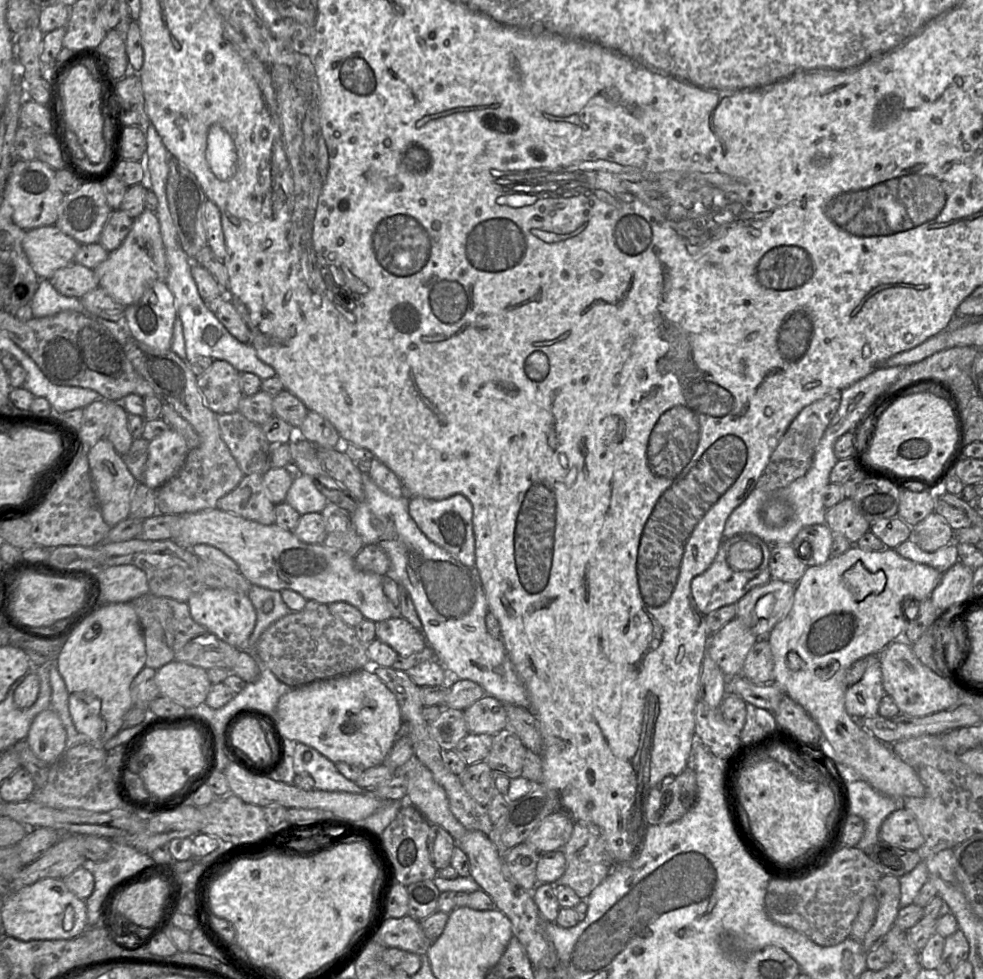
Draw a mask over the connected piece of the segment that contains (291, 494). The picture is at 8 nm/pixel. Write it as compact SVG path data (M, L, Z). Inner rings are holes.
M295 475L287 492L284 502L292 506L300 515L311 512L321 513L328 503L325 495L316 487L313 477L315 476Z

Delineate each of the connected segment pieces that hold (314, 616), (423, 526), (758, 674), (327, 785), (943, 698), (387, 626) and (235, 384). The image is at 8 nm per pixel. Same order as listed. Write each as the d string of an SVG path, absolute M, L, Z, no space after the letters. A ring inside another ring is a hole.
M307 600L305 607L272 623L260 636L255 646L255 654L284 684L302 686L313 681L334 678L370 666L367 645L363 644L355 632L338 616L331 613L327 604Z
M462 494L442 500L414 496L408 501L408 511L419 529L435 544L446 549L453 557L469 568L475 566L475 538L473 532L473 508Z
M759 639L749 651L741 675L754 684L774 683L774 661L767 639Z
M297 742L295 746L293 769L295 774L308 772L313 778L317 790L349 793L362 793L365 791L357 783L343 776L337 770L334 762L316 749L301 742Z
M899 639L883 649L881 653L872 655L879 655L879 664L882 672L882 686L886 695L894 700L901 714L912 717L925 717L951 709L958 704L957 690L953 688L945 678L921 663L914 654L911 645L904 639Z
M401 615L375 623L376 638L392 647L398 655L417 653L428 645L423 632Z
M214 360L210 369L197 378L198 388L205 404L215 414L238 411L243 392L240 387L240 372L224 360Z

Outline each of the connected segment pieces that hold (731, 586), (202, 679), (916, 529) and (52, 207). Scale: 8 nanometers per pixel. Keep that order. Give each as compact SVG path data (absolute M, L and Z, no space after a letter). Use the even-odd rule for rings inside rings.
M750 533L737 534L732 538L724 539L710 567L692 580L691 593L697 609L703 615L708 615L723 606L737 604L750 590L767 584L772 579L769 566L770 555L771 546L756 535ZM739 541L749 542L762 550L763 559L758 568L749 571L735 571L729 566L727 562L728 551L731 546Z
M175 660L156 670L155 683L160 695L187 710L202 709L212 686L207 670Z
M937 513L929 514L911 529L911 538L925 552L935 552L953 543L954 530Z
M16 159L3 192L3 199L12 209L13 221L25 231L55 225L64 196L57 185L56 171L39 159L31 161Z

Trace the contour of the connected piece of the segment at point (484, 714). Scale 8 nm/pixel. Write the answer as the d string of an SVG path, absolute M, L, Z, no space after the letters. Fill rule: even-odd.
M485 694L464 711L469 733L495 735L506 729L507 716L504 705L493 696Z

